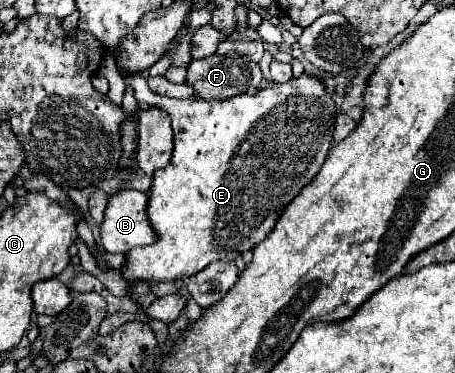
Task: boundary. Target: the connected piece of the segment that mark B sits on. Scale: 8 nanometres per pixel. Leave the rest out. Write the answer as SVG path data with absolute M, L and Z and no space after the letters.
M121 189L109 197L101 225L101 245L109 253L127 253L133 247L153 243L155 235L145 215L147 193Z

